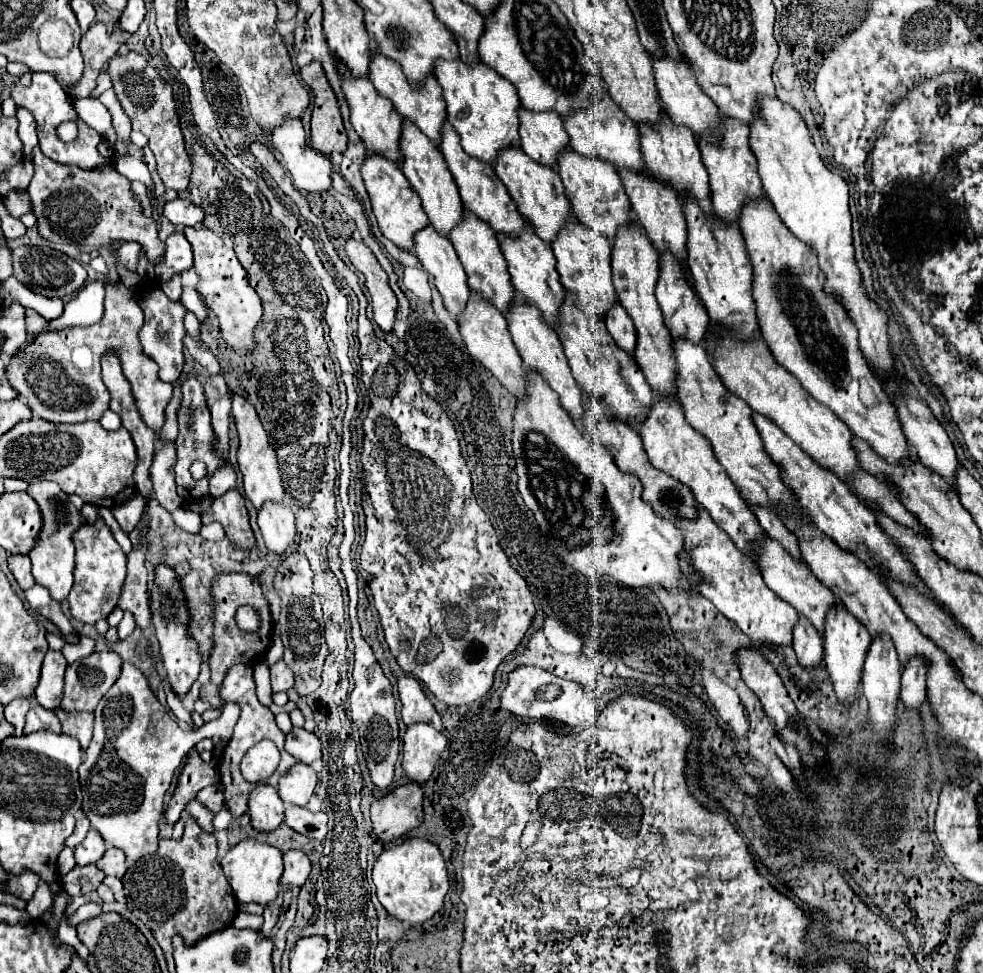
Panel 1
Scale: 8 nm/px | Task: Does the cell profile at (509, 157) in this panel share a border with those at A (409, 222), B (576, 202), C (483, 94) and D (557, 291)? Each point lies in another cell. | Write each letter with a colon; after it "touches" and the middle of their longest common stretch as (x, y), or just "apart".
A: apart
B: touches (564, 190)
C: touches (502, 149)
D: touches (537, 233)

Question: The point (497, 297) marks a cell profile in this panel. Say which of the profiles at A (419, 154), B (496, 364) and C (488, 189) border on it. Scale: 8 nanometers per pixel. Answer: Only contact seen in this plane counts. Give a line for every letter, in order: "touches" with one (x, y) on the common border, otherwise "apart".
A: touches (457, 222)
B: touches (487, 299)
C: touches (482, 219)

